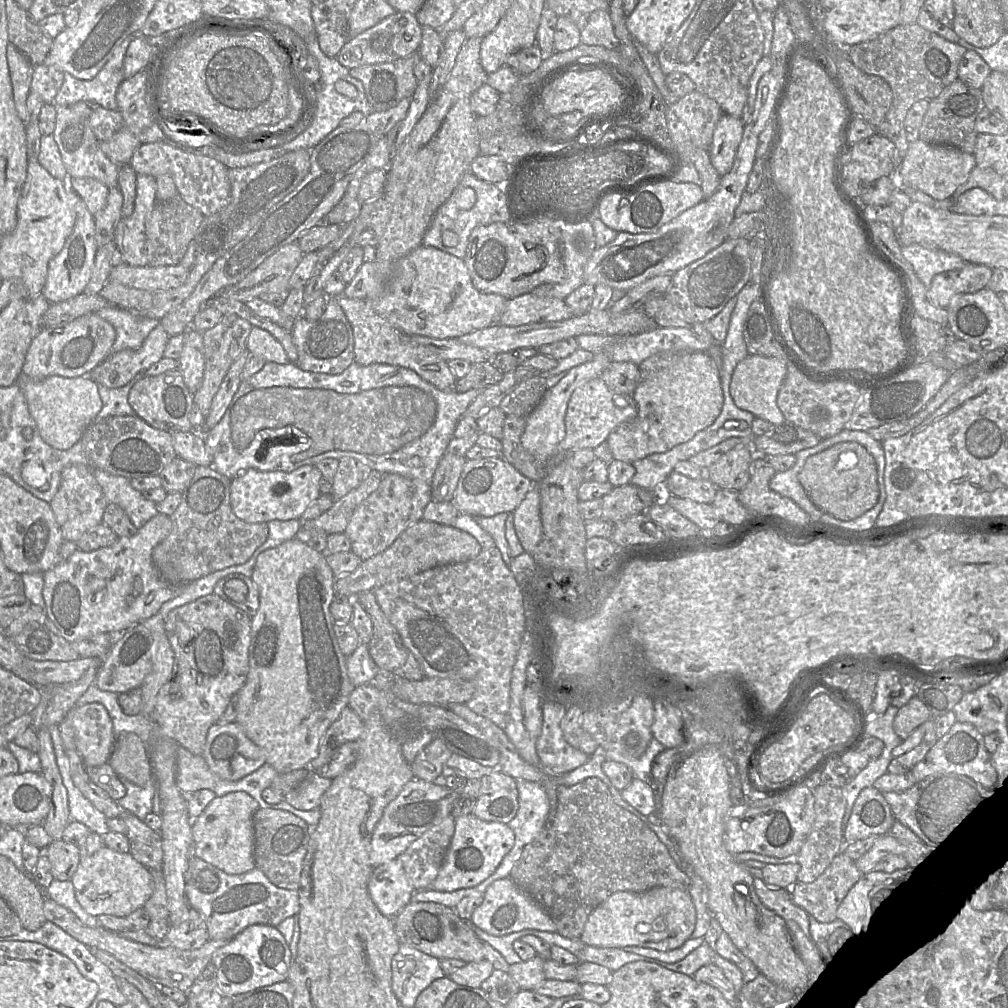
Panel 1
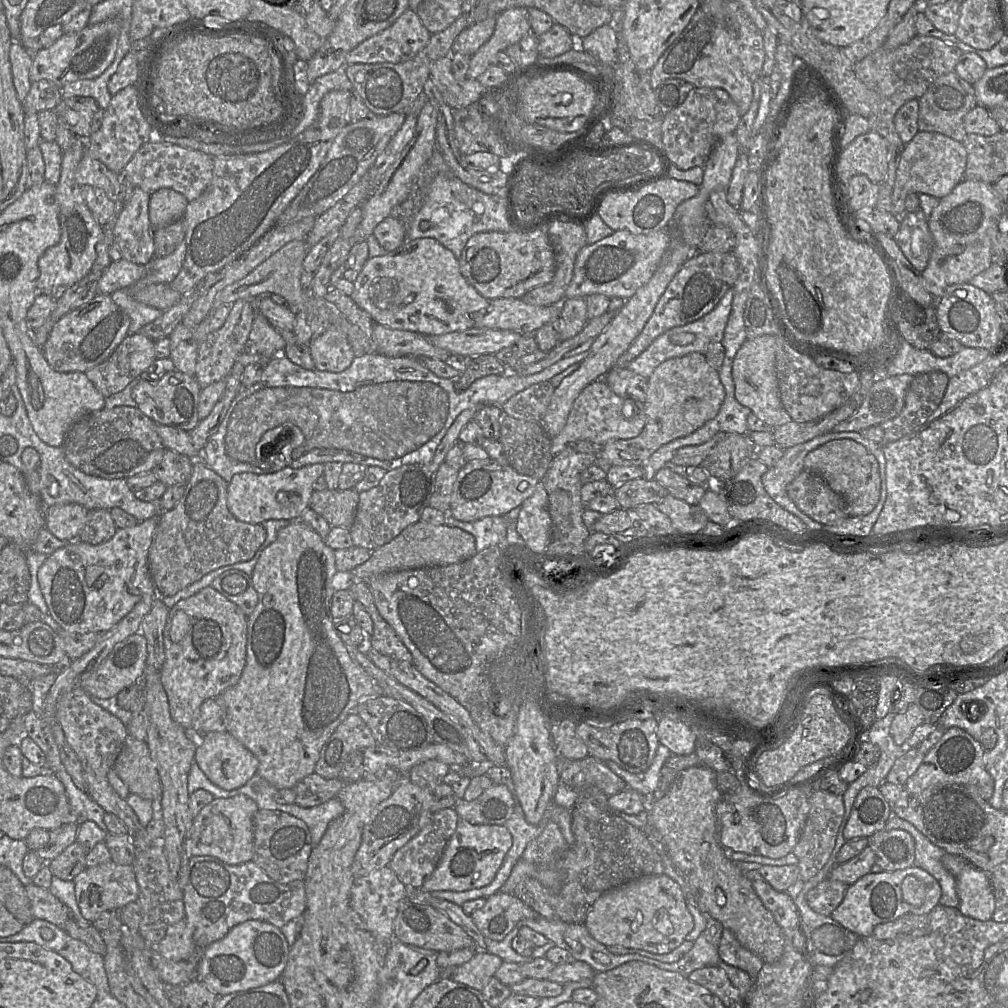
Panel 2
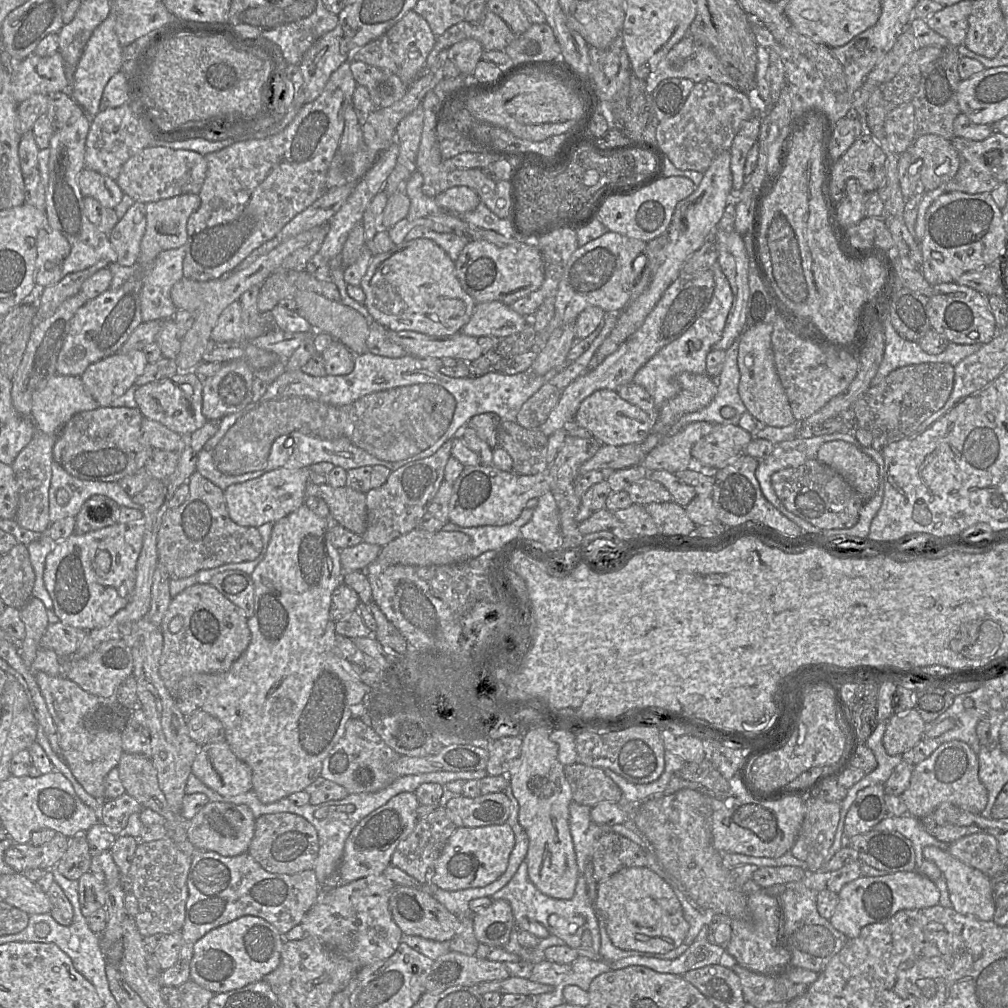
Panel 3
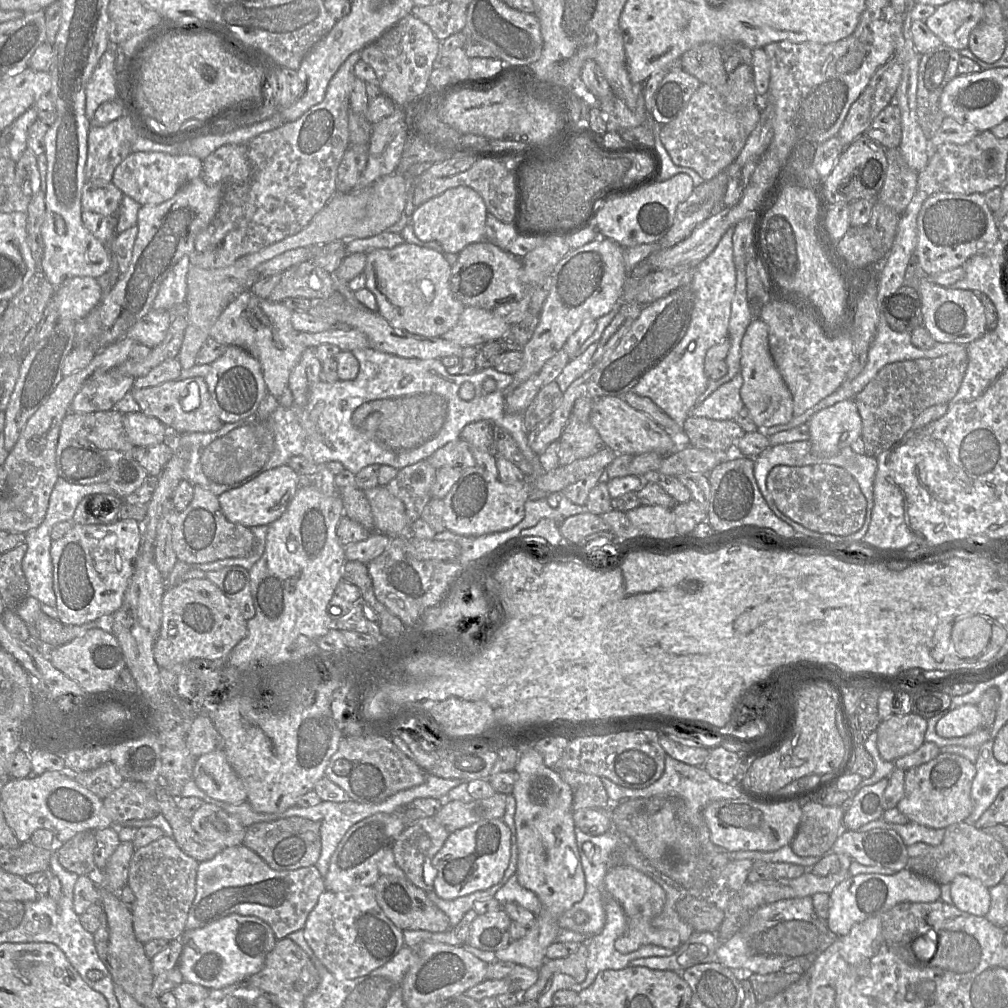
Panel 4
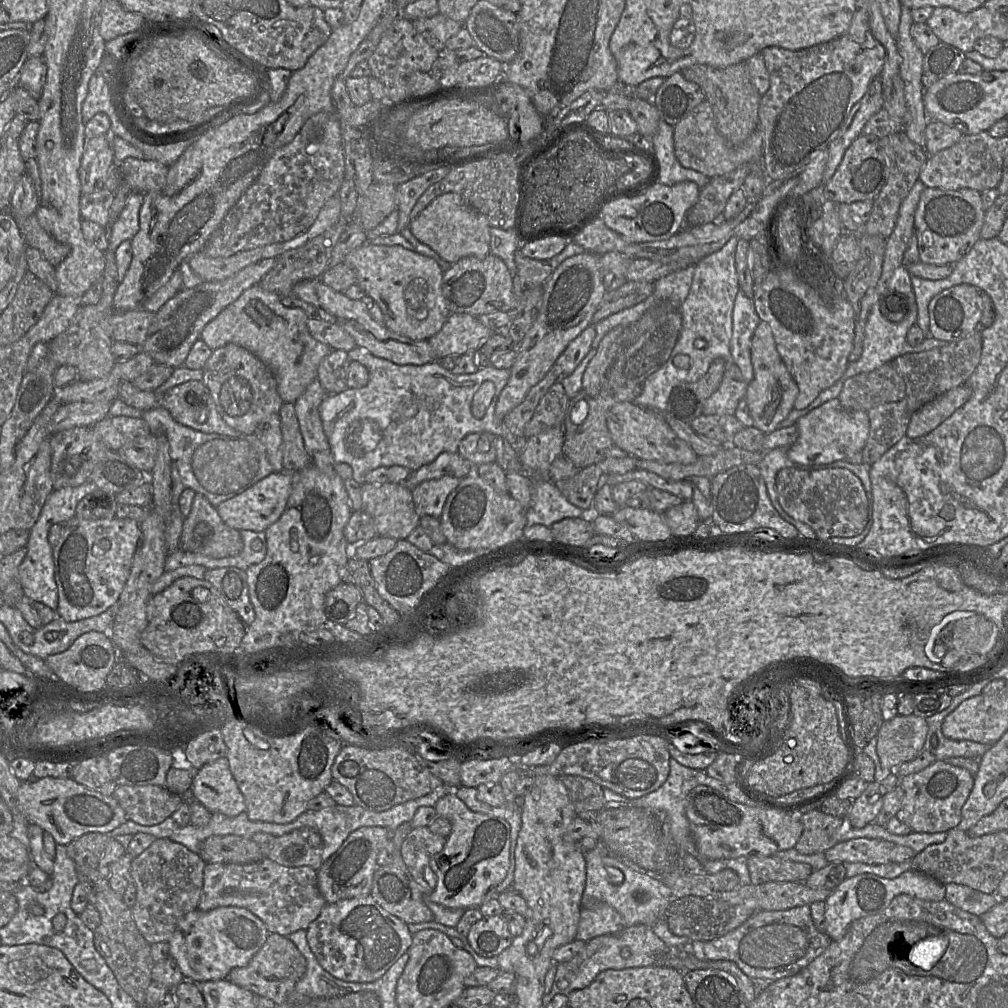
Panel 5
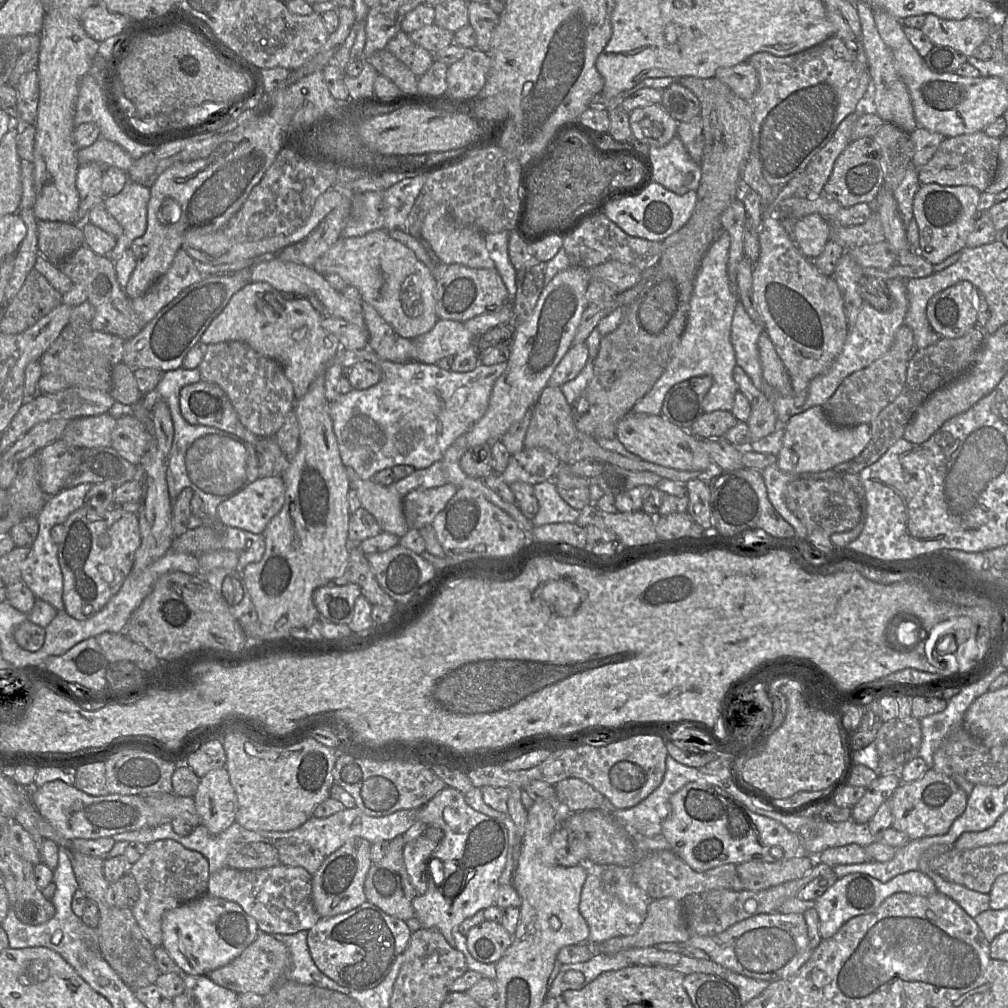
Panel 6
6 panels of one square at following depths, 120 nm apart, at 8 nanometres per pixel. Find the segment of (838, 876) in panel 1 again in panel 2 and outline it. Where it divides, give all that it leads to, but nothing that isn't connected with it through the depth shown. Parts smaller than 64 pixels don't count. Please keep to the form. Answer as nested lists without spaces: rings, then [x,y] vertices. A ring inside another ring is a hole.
[[[827,878],[806,894],[806,901],[816,913],[830,916],[842,902],[847,889],[845,883]]]

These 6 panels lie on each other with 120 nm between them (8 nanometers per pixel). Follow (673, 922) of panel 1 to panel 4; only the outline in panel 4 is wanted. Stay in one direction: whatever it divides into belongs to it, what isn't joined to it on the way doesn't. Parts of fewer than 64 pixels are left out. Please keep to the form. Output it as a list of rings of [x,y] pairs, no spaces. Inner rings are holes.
[[[617,866],[608,870],[604,886],[605,891],[620,904],[627,918],[627,929],[615,942],[620,953],[628,954],[648,944],[669,949],[678,949],[682,945],[677,931],[660,930],[651,925],[651,920],[660,914],[666,901],[665,891],[653,879],[632,866]]]

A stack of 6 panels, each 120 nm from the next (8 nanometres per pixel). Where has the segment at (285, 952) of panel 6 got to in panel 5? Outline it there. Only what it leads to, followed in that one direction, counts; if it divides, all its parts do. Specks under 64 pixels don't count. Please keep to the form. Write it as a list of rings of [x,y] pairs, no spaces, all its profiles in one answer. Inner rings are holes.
[[[269,933],[263,946],[249,963],[232,969],[226,979],[256,996],[268,998],[279,1005],[286,1002],[296,983],[305,974],[306,967],[306,959],[287,936]]]

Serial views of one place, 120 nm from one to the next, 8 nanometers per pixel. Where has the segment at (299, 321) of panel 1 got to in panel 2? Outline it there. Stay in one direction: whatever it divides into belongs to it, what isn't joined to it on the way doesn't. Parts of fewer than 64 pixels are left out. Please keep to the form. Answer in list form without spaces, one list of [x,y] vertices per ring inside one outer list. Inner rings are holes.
[[[329,326],[308,344],[315,369],[338,373],[346,370],[356,357],[346,335]]]

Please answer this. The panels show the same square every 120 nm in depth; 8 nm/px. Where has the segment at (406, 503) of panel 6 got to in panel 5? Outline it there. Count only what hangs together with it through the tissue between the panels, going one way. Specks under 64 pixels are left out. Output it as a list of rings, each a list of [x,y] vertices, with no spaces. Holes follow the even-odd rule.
[[[443,476],[439,479],[424,481],[412,489],[412,500],[417,514],[440,518],[449,494],[456,489],[460,479]]]

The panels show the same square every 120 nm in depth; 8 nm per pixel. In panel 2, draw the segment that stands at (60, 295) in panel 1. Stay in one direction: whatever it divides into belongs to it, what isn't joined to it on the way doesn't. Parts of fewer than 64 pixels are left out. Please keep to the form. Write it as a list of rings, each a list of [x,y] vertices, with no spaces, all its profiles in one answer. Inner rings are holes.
[[[77,138],[62,155],[60,179],[55,190],[61,239],[48,248],[38,260],[38,294],[58,295],[61,290],[78,283],[88,275],[96,259],[96,245],[103,238],[103,226],[87,207],[80,186],[75,180],[77,166],[85,153],[85,141],[86,138]]]

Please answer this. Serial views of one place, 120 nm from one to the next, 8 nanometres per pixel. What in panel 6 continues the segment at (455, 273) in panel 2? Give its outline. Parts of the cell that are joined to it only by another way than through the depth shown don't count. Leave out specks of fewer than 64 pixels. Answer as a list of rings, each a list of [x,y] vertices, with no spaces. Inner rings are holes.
[[[386,230],[340,238],[312,268],[319,274],[336,273],[348,286],[356,287],[362,302],[374,307],[394,332],[413,340],[428,333],[439,320],[436,312],[437,280],[411,249],[392,239]]]

